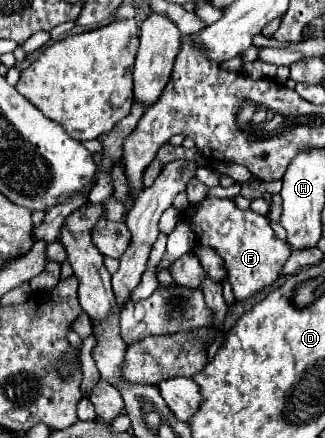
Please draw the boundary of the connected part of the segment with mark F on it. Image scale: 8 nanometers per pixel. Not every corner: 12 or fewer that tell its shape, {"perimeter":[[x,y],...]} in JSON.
{"perimeter":[[205,196],[183,212],[225,260],[237,300],[279,278],[289,244],[265,216]]}

